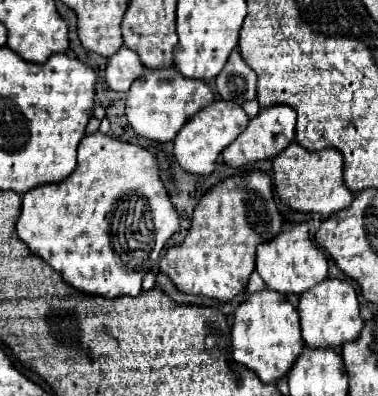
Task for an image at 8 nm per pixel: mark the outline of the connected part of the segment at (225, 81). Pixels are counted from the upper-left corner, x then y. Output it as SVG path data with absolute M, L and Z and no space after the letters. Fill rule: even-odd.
M232 51L228 63L216 77L216 89L224 101L246 103L256 99L256 73L246 65L240 51Z

